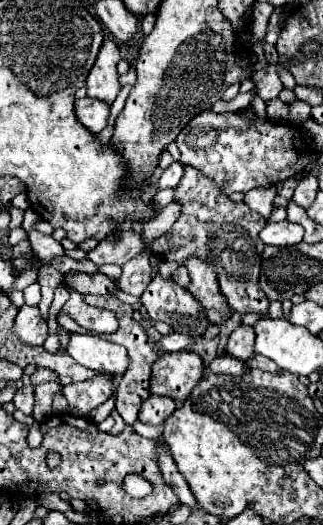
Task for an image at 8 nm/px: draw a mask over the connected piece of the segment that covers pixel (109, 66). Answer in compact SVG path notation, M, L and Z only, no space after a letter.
M107 37L99 49L95 65L87 75L87 95L95 99L103 99L105 103L113 103L121 85L117 81L117 63L119 63L119 47L117 43Z

